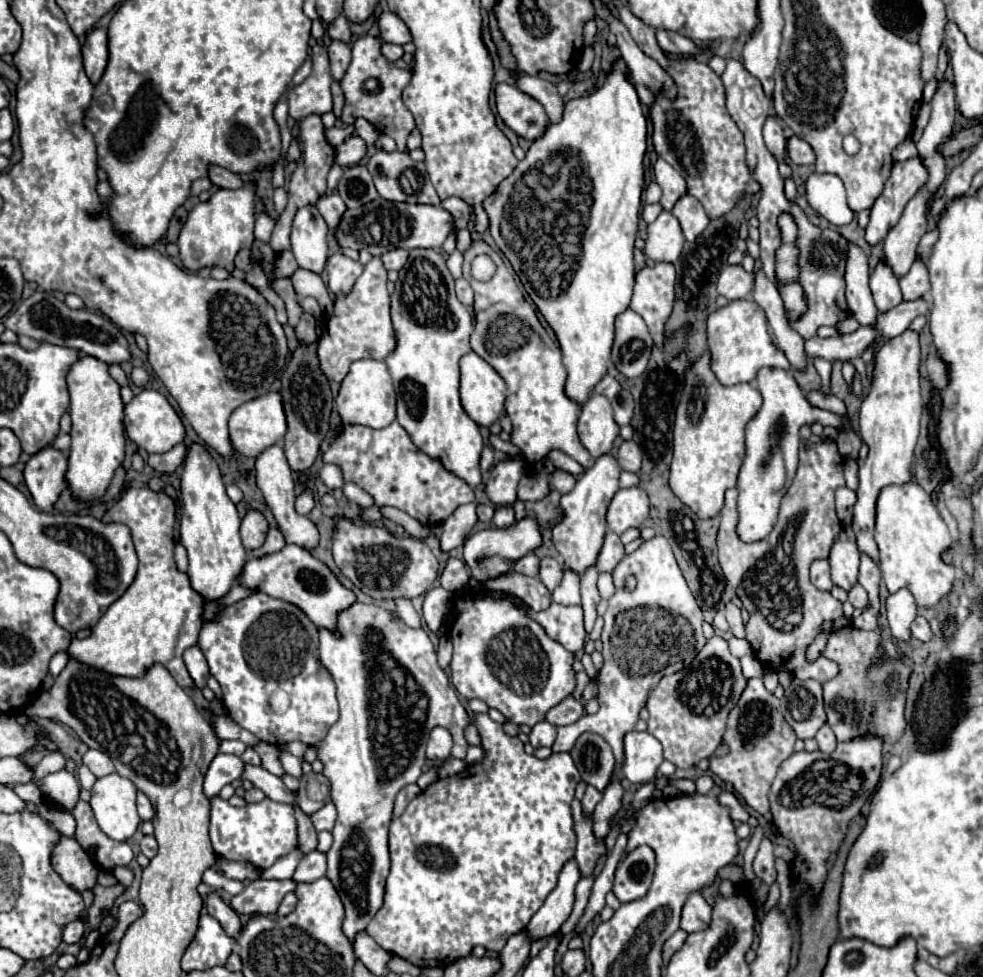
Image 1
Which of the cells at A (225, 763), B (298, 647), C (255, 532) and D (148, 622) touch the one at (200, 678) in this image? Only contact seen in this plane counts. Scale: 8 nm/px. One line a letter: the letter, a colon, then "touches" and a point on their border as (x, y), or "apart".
A: apart
B: touches (205, 658)
C: apart
D: touches (186, 666)

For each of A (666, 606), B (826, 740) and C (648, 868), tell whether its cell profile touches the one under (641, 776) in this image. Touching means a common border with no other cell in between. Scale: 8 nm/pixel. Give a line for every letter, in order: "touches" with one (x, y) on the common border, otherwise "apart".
A: touches (623, 746)
B: apart
C: apart

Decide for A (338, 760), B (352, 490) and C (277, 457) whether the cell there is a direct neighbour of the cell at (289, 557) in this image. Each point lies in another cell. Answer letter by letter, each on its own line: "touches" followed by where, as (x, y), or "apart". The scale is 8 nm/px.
A: touches (336, 618)
B: apart
C: touches (299, 546)

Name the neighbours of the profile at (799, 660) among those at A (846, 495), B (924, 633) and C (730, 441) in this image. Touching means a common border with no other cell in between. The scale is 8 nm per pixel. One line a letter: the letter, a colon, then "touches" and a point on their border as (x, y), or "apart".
A: touches (834, 507)
B: apart
C: touches (724, 498)

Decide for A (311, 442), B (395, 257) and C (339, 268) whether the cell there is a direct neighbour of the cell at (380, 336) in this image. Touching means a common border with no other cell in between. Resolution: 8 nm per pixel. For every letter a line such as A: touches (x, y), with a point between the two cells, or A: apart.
A: touches (322, 370)
B: touches (383, 263)
C: touches (353, 284)

